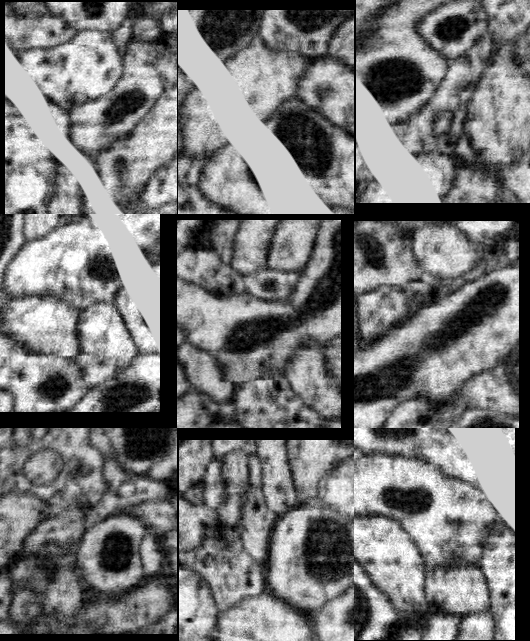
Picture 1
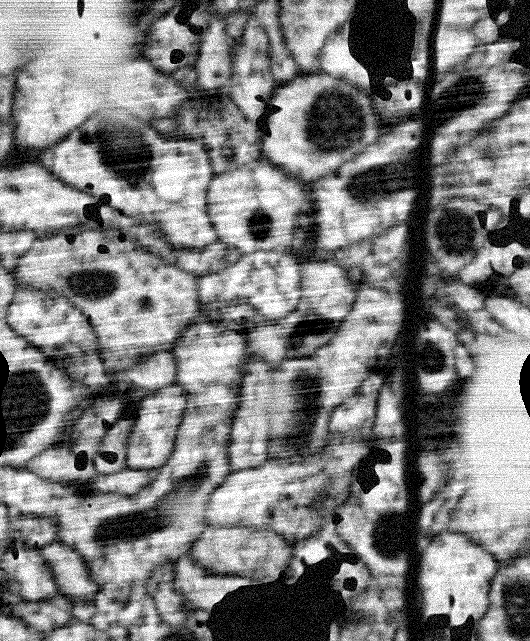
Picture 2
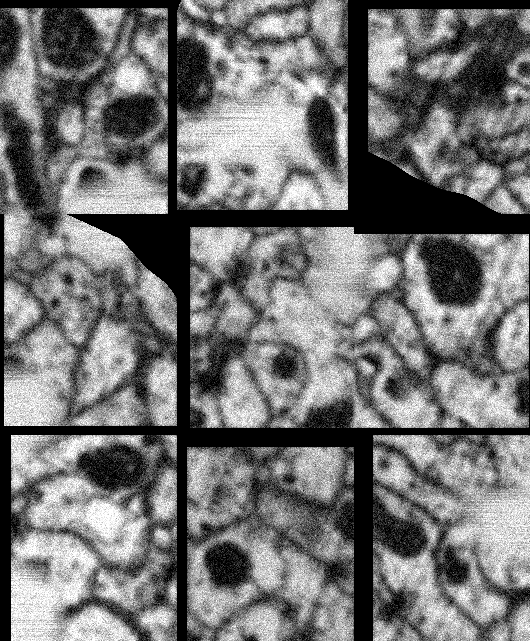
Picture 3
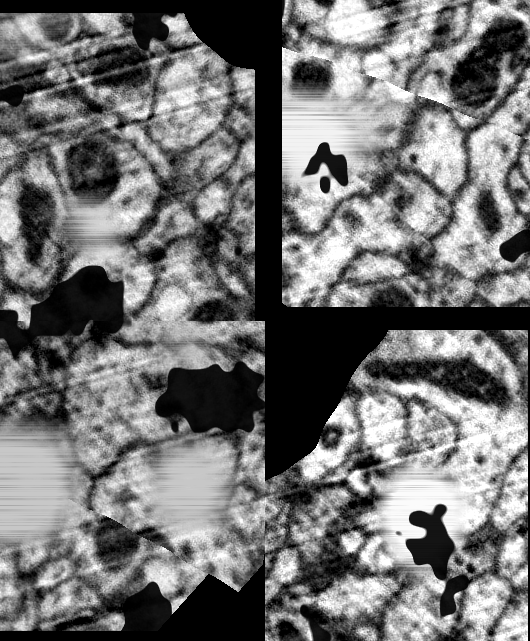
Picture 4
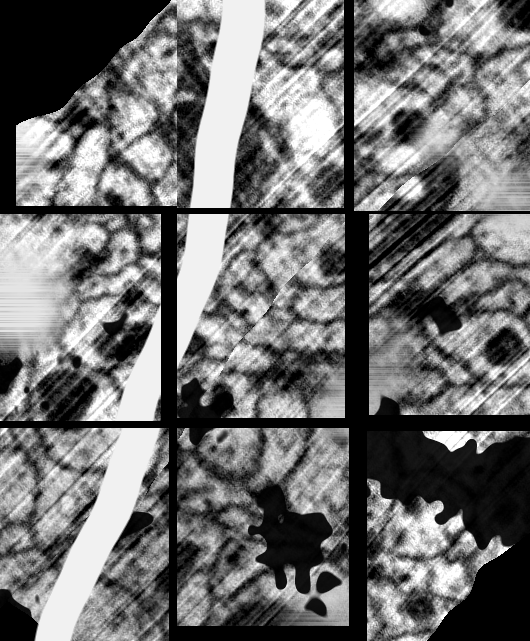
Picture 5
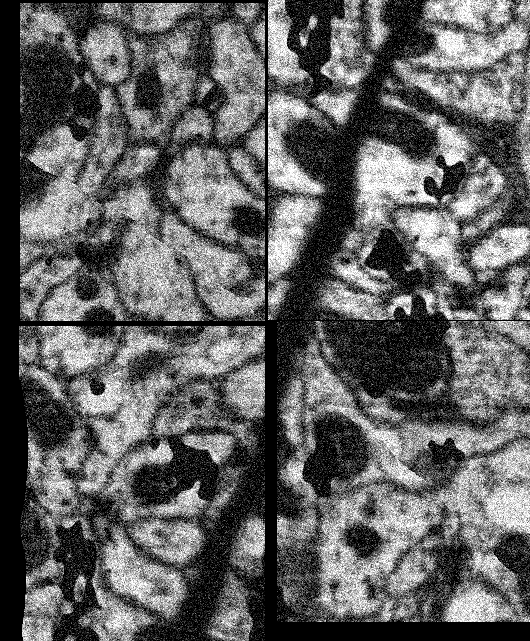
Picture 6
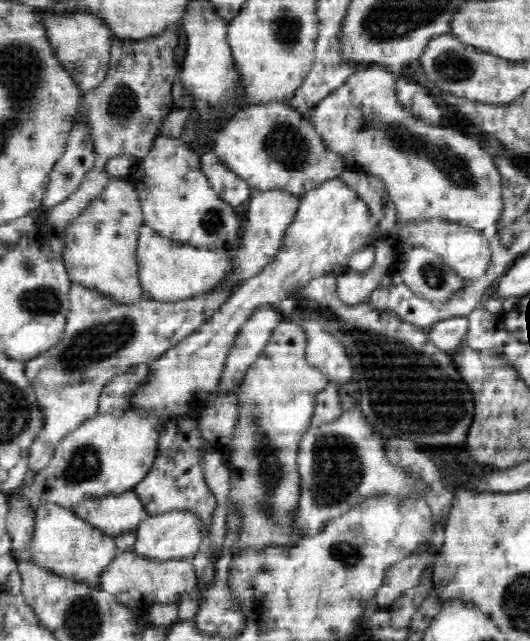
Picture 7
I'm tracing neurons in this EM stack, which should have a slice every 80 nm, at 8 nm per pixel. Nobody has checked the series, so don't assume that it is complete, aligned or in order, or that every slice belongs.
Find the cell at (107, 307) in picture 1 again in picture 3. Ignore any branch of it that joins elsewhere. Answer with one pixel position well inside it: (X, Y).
(217, 488)

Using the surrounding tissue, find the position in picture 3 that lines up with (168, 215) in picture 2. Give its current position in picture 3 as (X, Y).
(76, 499)

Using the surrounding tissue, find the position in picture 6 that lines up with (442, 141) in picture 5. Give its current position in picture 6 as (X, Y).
(336, 554)

